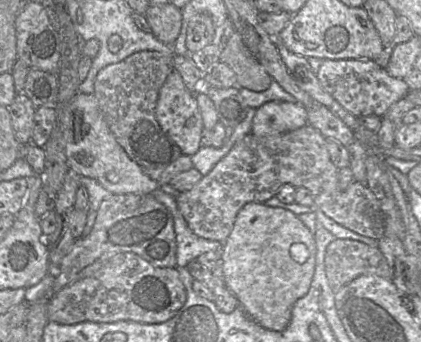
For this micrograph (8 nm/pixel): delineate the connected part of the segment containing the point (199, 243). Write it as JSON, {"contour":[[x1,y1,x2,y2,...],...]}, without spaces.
{"contour":[[155,189,151,194,164,204,173,216,177,243,176,265,178,267,186,267,189,262,196,260,203,253,222,249,223,243,199,237,188,227,174,196,161,189]]}

